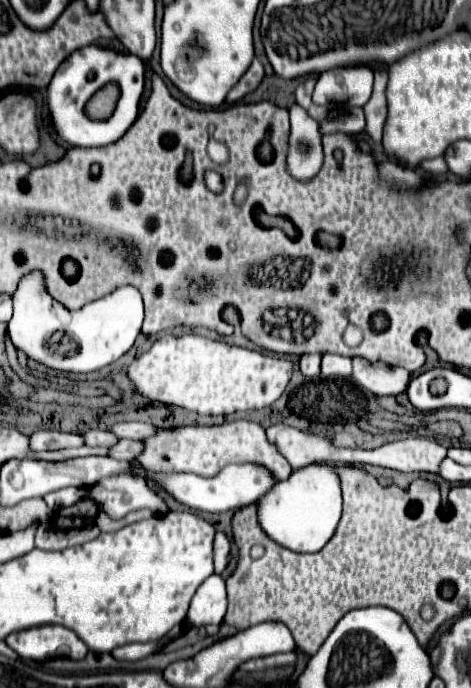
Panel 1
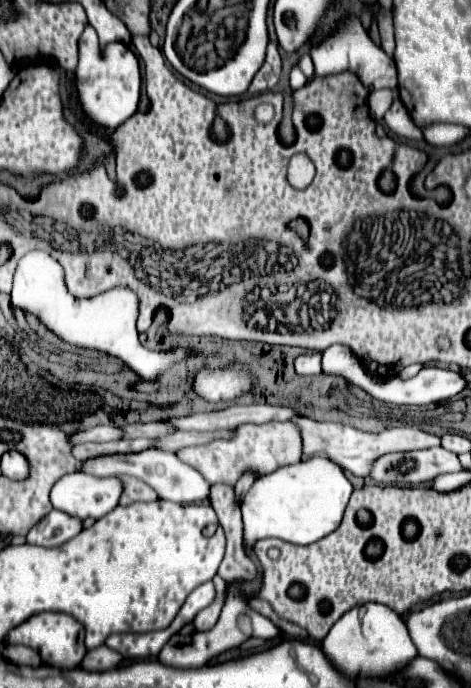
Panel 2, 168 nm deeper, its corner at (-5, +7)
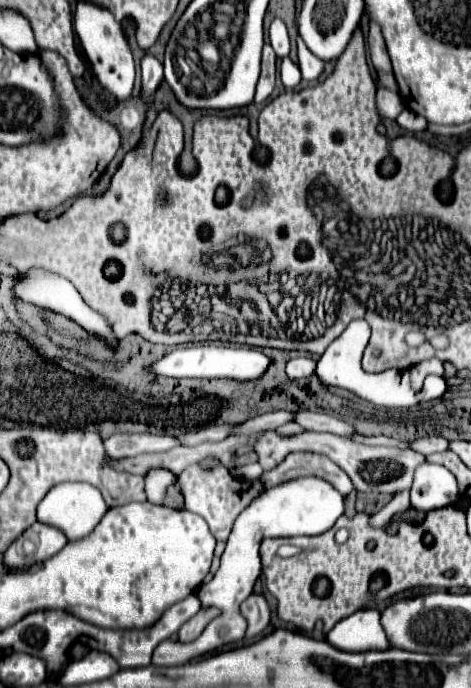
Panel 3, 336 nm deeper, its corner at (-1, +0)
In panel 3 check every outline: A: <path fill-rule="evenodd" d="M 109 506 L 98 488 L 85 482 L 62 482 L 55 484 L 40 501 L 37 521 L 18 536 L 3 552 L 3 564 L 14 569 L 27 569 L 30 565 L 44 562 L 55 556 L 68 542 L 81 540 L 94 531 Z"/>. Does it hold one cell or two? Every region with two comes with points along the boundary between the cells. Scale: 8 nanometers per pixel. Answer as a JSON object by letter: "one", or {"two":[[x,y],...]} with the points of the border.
{"A":{"two":[[37,521],[54,525],[65,533],[69,541]]}}

